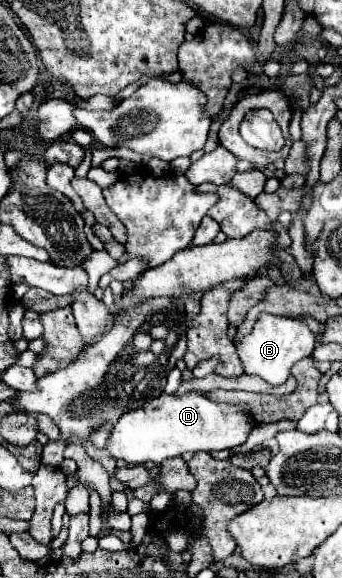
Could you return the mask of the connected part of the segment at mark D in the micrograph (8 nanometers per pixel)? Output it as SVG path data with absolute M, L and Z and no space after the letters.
M161 393L159 397L145 403L141 409L125 413L113 425L105 449L111 453L111 457L123 459L129 465L143 465L147 461L159 465L163 459L179 457L185 451L197 453L233 449L245 443L251 427L255 425L253 419L245 413L247 409L243 405L217 405L211 399L197 393Z

